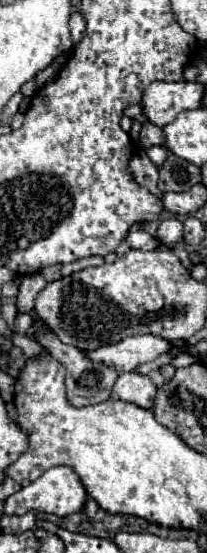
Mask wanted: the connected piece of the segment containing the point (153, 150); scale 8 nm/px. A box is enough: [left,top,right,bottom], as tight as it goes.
[146,147,168,167]

